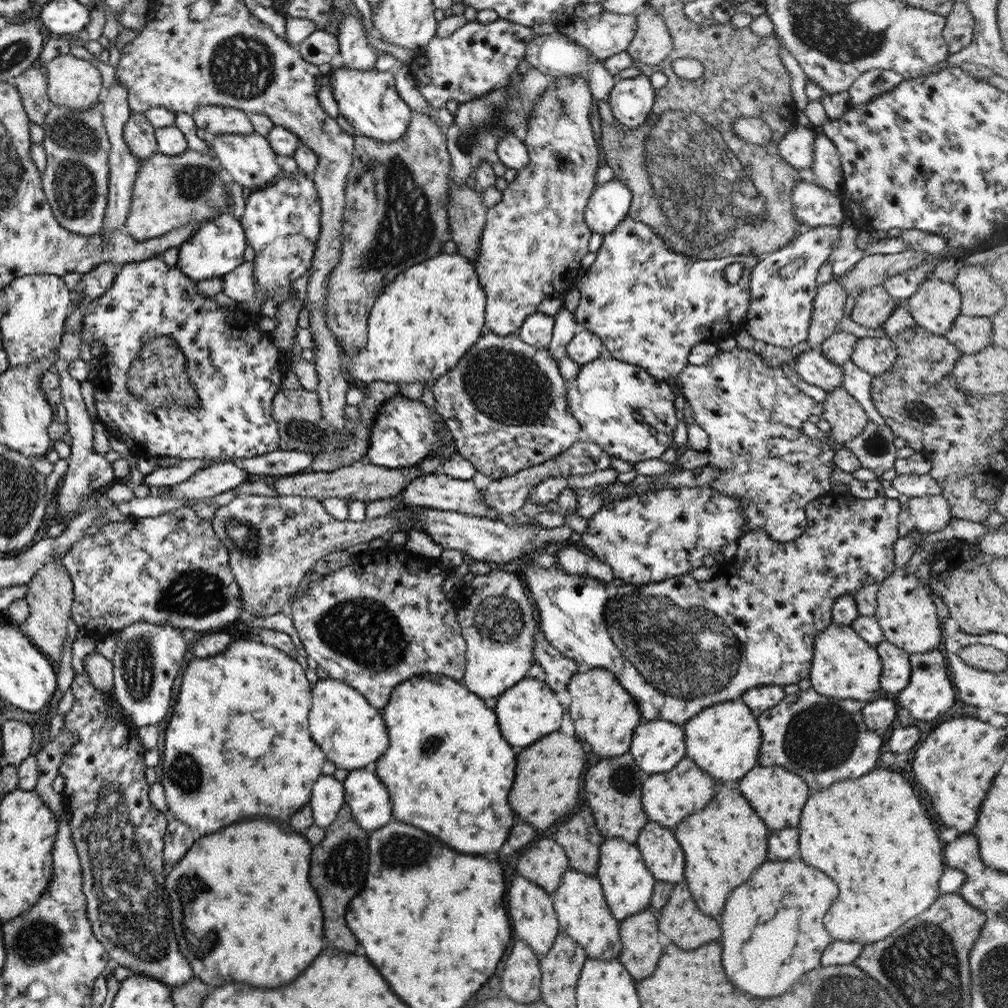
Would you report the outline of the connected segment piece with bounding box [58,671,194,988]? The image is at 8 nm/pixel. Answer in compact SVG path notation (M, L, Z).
M83 671L81 674L73 676L70 689L73 694L73 702L69 711L67 711L63 717L64 723L62 728L68 730L75 739L71 748L65 752L63 760L61 760L61 766L59 766L58 775L63 777L63 788L60 792L61 804L66 812L68 825L70 826L70 839L72 840L76 855L79 861L81 870L81 879L83 880L82 891L86 902L86 917L89 921L93 936L99 941L99 944L103 945L108 957L115 958L115 961L119 966L128 970L132 975L143 975L153 980L159 981L161 984L165 984L168 987L176 987L189 979L194 978L189 963L183 955L177 950L177 943L172 931L173 918L170 916L170 898L167 894L167 890L164 887L164 878L166 876L166 867L163 860L163 847L164 836L166 833L166 822L164 815L149 803L148 790L150 785L145 781L146 766L143 763L144 750L137 740L136 727L132 722L127 720L120 721L117 717L112 717L112 712L108 709L108 696L101 691L98 691L89 680L88 674Z

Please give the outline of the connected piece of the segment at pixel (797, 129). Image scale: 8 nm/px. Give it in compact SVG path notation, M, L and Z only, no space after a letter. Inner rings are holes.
M796 124L776 140L778 153L796 171L809 169L814 157L811 127Z

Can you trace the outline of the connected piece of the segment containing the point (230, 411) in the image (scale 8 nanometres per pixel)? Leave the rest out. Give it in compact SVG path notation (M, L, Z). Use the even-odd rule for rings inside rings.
M147 257L147 260L141 260L141 262L131 262L123 264L119 274L114 276L114 282L111 284L107 291L99 296L98 299L93 300L89 306L83 309L83 329L81 330L81 340L83 344L90 346L93 342L98 340L103 343L104 353L101 356L100 363L97 367L97 376L99 377L99 394L95 394L95 417L99 420L109 436L115 437L117 440L121 440L128 447L128 451L131 456L135 458L151 458L157 456L170 456L176 461L179 460L191 460L192 458L198 458L199 460L235 460L239 458L247 458L251 456L259 456L271 452L278 448L279 435L275 420L272 415L272 401L275 394L281 388L281 378L286 371L286 367L282 366L279 359L279 350L275 347L272 340L269 338L269 334L258 331L255 324L255 315L247 314L242 310L221 308L215 304L211 298L205 298L201 296L197 290L195 290L196 282L184 276L176 268L169 268L169 266L163 264L161 257ZM167 336L173 343L175 343L180 351L183 353L185 364L184 372L188 381L193 385L195 393L197 393L197 399L199 399L199 406L197 408L181 408L177 404L169 404L167 408L153 408L147 402L141 402L137 400L128 389L126 383L126 372L133 359L139 354L141 347L147 344L149 340Z

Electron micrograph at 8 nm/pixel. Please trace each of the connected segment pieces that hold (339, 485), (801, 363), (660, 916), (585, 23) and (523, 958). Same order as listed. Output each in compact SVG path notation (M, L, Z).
M364 458L352 462L349 466L334 469L330 473L306 470L301 473L283 475L282 477L273 479L272 488L274 488L279 495L309 497L319 502L325 498L341 498L344 500L345 498L352 498L352 500L368 502L393 497L397 495L408 482L422 475L416 465L402 469L388 469L375 466Z
M803 350L802 353L791 361L791 366L800 380L813 384L825 392L842 386L842 365L832 363L820 352Z
M684 881L675 884L656 917L662 939L679 944L683 950L699 948L701 944L719 938L717 919L697 908Z
M602 10L590 18L575 17L573 24L561 25L557 31L584 46L595 62L625 51L636 31L633 14L619 15Z
M515 940L505 956L501 970L500 990L511 1000L527 1004L540 998L539 956L522 940Z

